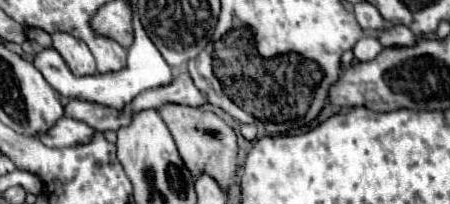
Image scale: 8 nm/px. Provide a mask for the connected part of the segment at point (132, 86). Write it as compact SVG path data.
M138 25L136 33L134 33L134 43L128 49L128 61L126 67L120 71L112 71L112 73L94 73L94 75L74 75L66 61L60 57L58 51L54 49L42 49L36 59L34 59L36 69L44 75L44 79L62 95L62 97L70 97L70 99L80 99L80 101L88 101L88 103L98 103L98 105L106 105L106 107L114 107L114 109L124 109L134 97L138 97L142 91L152 89L152 87L160 87L172 81L172 71L170 65L164 61L164 57L160 55L160 51L156 49L156 45L150 41L150 37L146 35L144 27Z

